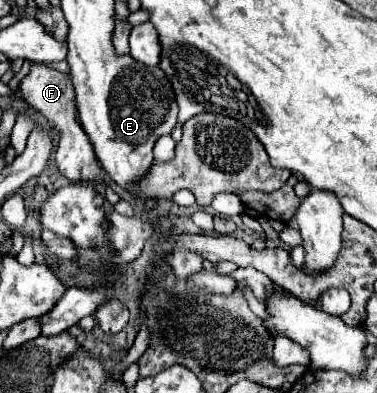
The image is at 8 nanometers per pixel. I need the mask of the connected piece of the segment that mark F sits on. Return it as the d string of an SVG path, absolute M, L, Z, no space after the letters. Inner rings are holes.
M32 64L30 72L22 78L18 84L20 92L24 94L24 100L44 114L48 122L52 124L52 130L58 134L58 148L54 160L58 162L60 172L70 180L70 182L82 182L82 180L100 180L100 164L96 162L96 154L92 150L92 144L82 130L82 126L76 122L76 92L70 74L62 74L54 70L48 64Z

